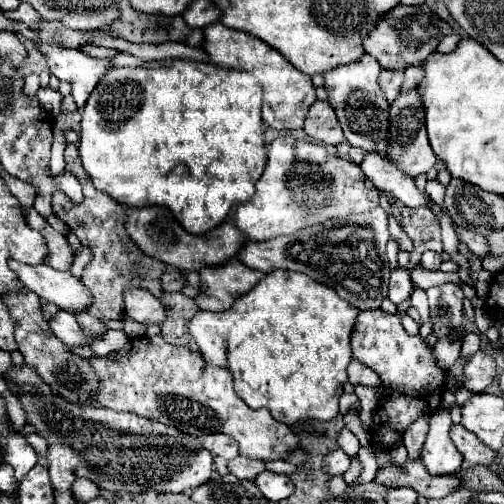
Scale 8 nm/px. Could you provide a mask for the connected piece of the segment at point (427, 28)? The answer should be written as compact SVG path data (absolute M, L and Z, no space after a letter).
M398 3L394 9L390 9L390 13L384 13L376 21L374 29L370 29L364 51L370 53L382 65L382 69L404 71L410 65L420 65L432 51L436 51L438 41L448 33L452 33L452 27L436 17L426 5L410 7Z

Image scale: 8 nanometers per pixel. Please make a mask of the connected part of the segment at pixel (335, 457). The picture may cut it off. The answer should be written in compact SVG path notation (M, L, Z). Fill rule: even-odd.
M342 449L326 453L322 459L322 469L328 475L344 475L348 467L350 467L350 457Z

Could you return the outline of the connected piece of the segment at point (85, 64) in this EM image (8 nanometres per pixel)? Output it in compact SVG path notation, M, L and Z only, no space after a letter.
M38 37L34 43L40 49L40 53L46 57L52 75L72 85L72 97L78 103L78 107L82 107L110 63L106 59L104 61L92 59L78 49L68 49L60 45L42 45Z

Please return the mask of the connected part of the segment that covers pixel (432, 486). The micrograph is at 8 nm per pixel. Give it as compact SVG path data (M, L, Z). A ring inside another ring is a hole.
M408 459L404 467L396 463L388 463L378 469L376 483L388 485L388 487L412 487L418 495L426 499L438 499L448 495L454 487L458 487L460 479L456 475L444 475L434 477L430 475L420 461Z

